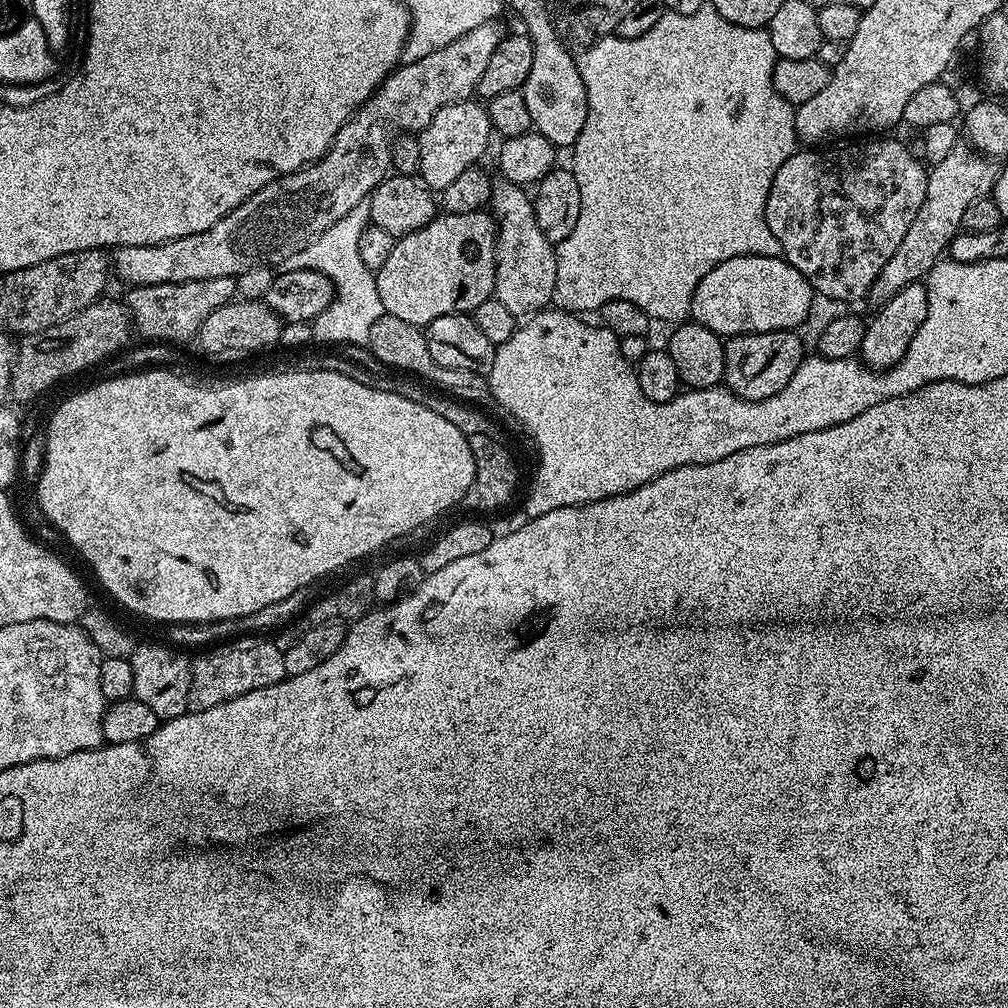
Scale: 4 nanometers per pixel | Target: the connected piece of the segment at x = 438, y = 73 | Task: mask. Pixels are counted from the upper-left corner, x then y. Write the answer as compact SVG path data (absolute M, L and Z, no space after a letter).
M489 22L482 26L474 26L474 30L464 32L462 38L454 38L450 46L434 50L434 54L426 54L426 58L401 63L372 93L367 104L363 104L345 122L342 130L338 130L334 142L320 160L262 186L262 190L250 194L250 198L246 198L237 208L230 210L230 214L218 218L218 222L214 222L210 230L202 230L202 234L190 234L186 238L174 238L170 242L154 246L126 246L115 249L115 275L117 272L128 286L162 282L177 284L202 278L235 278L259 264L283 265L291 256L301 252L311 240L317 240L326 230L330 230L330 226L334 226L338 218L346 218L346 214L350 214L354 206L367 201L373 190L389 175L392 167L392 141L395 137L423 132L426 126L430 126L430 118L434 118L434 114L438 114L442 106L467 100L475 93L476 84L482 78L482 70L486 70L490 57L494 50L498 50L506 35L505 29L500 29L498 25L499 23Z

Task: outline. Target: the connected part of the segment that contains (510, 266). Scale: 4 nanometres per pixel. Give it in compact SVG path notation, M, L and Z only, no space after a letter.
M500 182L492 189L491 215L496 221L496 290L494 299L510 309L510 314L518 318L527 318L537 312L543 312L553 303L552 295L556 285L556 249L538 230L536 215L532 209L533 197L528 196L518 184Z

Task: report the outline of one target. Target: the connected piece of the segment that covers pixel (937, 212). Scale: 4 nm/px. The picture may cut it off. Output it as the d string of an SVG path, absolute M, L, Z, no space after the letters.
M964 142L957 143L956 148L950 150L950 155L942 158L942 162L931 165L922 210L918 210L914 222L910 222L906 238L902 238L898 250L894 250L894 258L890 258L886 266L882 266L868 292L867 299L873 300L873 305L890 302L890 298L894 298L898 290L906 290L906 286L919 284L927 277L932 267L947 253L956 233L961 231L966 206L970 206L970 202L991 197L997 171L997 165L989 157Z

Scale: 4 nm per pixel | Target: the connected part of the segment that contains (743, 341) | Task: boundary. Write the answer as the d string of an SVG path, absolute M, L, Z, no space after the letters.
M795 331L751 332L724 340L723 387L743 400L765 400L782 390L803 362L806 349Z

